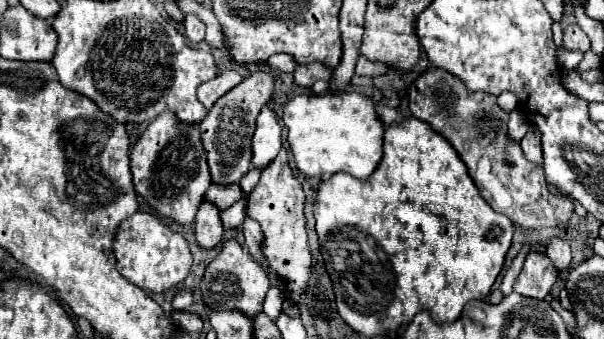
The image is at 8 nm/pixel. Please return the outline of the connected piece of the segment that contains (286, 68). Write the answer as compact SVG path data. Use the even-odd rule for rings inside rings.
M275 54L269 58L267 62L271 68L277 68L277 70L283 70L283 72L293 72L295 70L295 60L289 56L289 54Z

